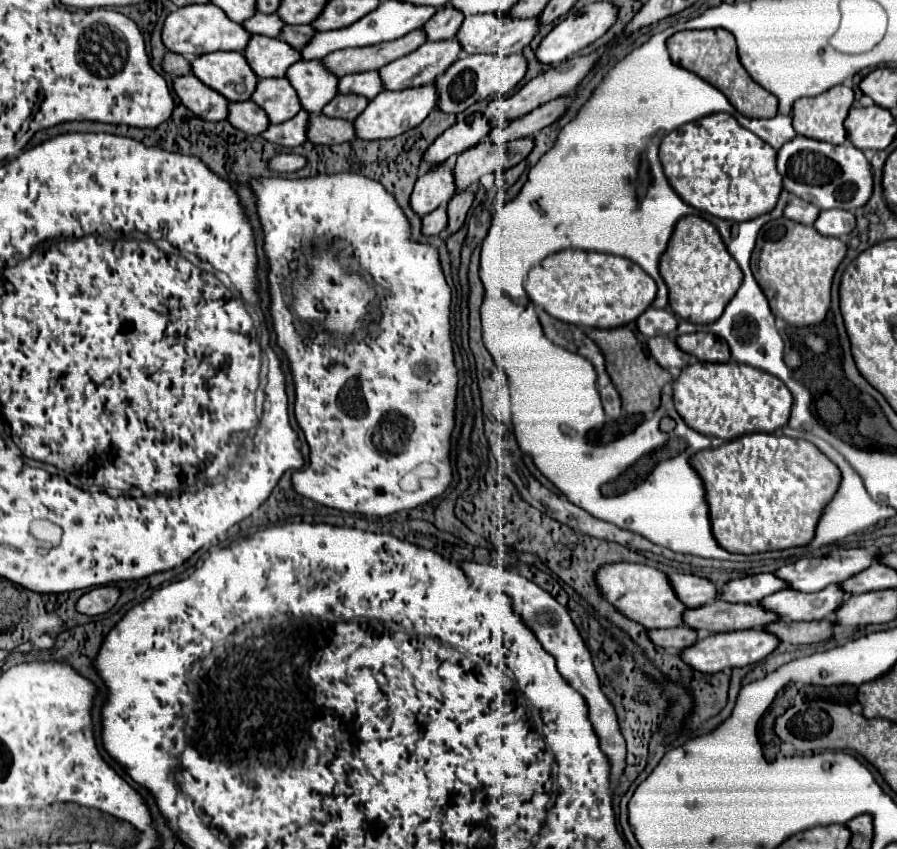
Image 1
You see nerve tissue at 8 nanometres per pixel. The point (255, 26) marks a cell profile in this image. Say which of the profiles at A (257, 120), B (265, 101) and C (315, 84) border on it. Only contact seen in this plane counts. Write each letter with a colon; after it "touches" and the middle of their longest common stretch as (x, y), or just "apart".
A: apart
B: apart
C: apart

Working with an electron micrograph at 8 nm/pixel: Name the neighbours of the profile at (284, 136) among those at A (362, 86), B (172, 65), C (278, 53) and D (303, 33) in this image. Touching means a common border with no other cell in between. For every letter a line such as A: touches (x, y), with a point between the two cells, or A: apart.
A: apart
B: apart
C: apart
D: apart

